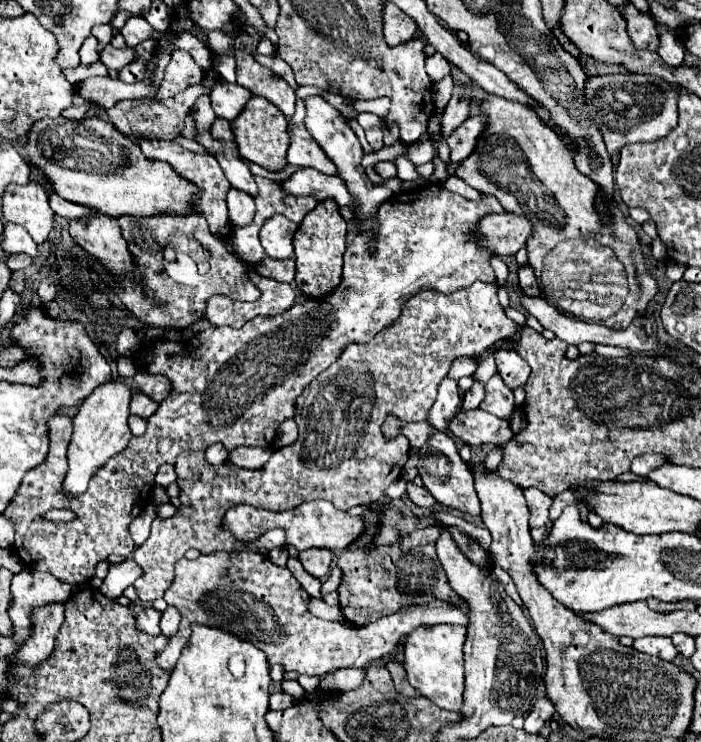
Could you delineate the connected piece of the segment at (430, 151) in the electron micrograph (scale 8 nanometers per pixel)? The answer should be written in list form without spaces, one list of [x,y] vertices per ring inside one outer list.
[[[428,139],[425,143],[418,143],[412,145],[406,153],[406,157],[414,164],[424,164],[432,161],[435,153],[433,142]]]

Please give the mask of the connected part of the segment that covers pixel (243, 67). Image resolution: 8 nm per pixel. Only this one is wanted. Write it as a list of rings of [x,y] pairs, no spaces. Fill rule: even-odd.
[[[245,27],[245,33],[241,33],[241,37],[235,39],[237,83],[253,95],[269,99],[289,119],[295,113],[295,93],[285,83],[285,79],[275,79],[267,67],[259,65],[253,59],[253,51],[257,49],[259,39],[261,35],[255,33],[251,27]]]

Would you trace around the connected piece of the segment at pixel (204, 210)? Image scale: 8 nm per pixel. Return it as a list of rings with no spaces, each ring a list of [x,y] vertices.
[[[141,139],[139,141],[139,147],[141,151],[147,155],[147,157],[155,157],[155,159],[161,159],[161,161],[167,161],[181,177],[187,177],[191,183],[199,185],[199,189],[203,191],[203,199],[199,201],[199,213],[207,219],[209,223],[209,229],[215,237],[219,239],[225,239],[229,237],[231,229],[229,229],[229,217],[227,217],[227,205],[225,205],[225,197],[227,197],[227,191],[229,191],[229,181],[227,177],[223,175],[219,163],[215,157],[209,157],[205,153],[191,153],[187,149],[183,149],[181,145],[177,145],[175,141],[163,141],[163,139]]]

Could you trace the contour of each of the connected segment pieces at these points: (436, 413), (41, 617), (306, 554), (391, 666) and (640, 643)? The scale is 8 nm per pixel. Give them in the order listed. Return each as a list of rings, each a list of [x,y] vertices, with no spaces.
[[[445,377],[445,381],[441,381],[437,401],[427,413],[427,423],[433,425],[437,431],[447,431],[447,421],[457,413],[459,403],[461,397],[459,397],[457,381]]]
[[[65,603],[61,605],[45,605],[45,609],[37,609],[37,625],[33,625],[33,637],[25,641],[25,645],[17,653],[17,663],[35,667],[45,661],[53,653],[55,635],[63,623]]]
[[[305,549],[299,551],[299,561],[305,567],[305,571],[317,579],[327,577],[331,571],[331,563],[333,563],[333,551],[325,551],[325,549]]]
[[[389,659],[389,661],[385,663],[385,667],[387,667],[387,671],[391,673],[391,679],[393,679],[393,683],[395,683],[395,689],[397,689],[401,695],[407,695],[407,697],[417,697],[417,695],[419,695],[419,693],[409,685],[407,673],[405,673],[403,665],[401,665],[397,659]]]
[[[641,637],[641,639],[635,639],[633,647],[641,653],[649,653],[665,661],[673,661],[677,657],[677,649],[669,637]]]

